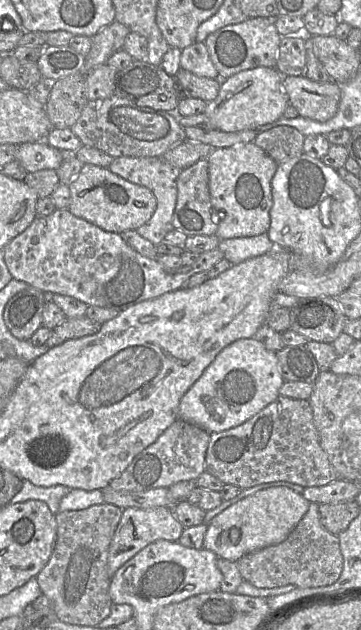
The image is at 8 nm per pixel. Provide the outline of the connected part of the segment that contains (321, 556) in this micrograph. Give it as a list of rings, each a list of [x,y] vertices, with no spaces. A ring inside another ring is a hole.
[[[310,503],[306,514],[282,543],[247,554],[236,563],[243,580],[257,588],[277,588],[286,585],[295,585],[298,588],[325,587],[334,584],[343,570],[339,538],[322,526],[317,503]]]

